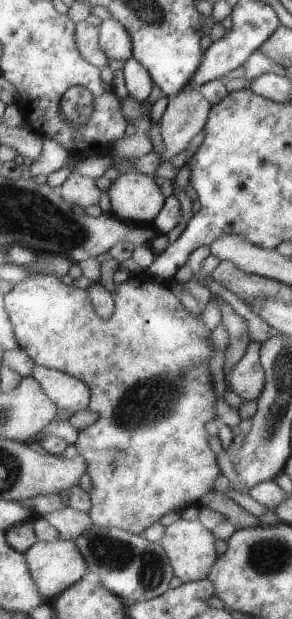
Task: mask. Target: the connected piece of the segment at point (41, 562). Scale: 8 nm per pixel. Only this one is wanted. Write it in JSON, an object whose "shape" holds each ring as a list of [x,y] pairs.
{"shape":[[[58,539],[55,542],[37,541],[23,553],[23,556],[30,578],[34,580],[34,588],[46,603],[50,603],[62,590],[66,590],[70,584],[75,584],[87,575],[86,562],[71,539]]]}

